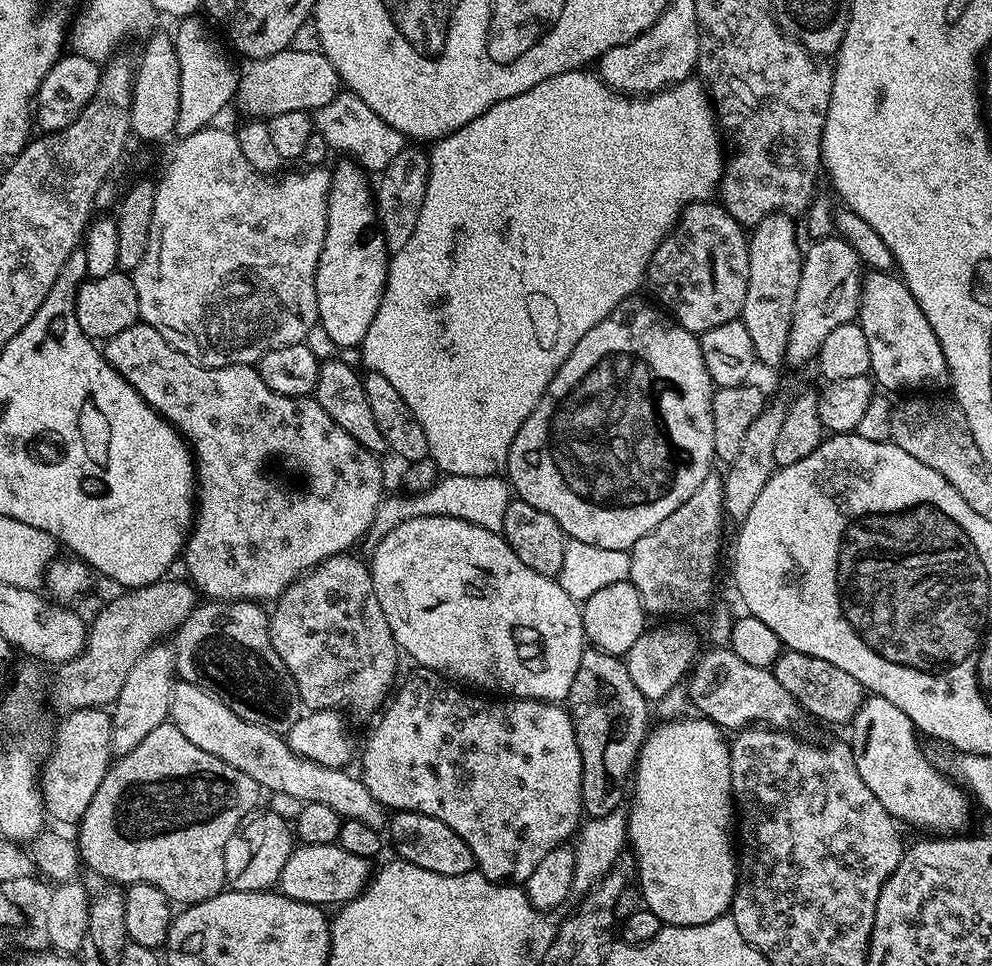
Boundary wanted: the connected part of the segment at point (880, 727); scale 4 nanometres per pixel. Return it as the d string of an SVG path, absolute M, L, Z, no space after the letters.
M869 695L860 704L850 725L852 753L862 774L862 782L870 786L874 798L886 806L893 820L925 828L928 834L960 834L965 831L972 816L973 801L969 793L951 775L939 772L928 761L924 748L920 745L918 730L886 698Z

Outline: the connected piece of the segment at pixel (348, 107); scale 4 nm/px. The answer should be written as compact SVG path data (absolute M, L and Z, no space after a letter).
M342 90L333 100L326 102L326 106L316 109L314 128L319 136L326 138L333 153L344 152L340 154L354 158L355 163L372 174L379 173L406 148L406 137L401 132L382 122L382 118L378 118L378 114L374 114L362 98L347 90Z

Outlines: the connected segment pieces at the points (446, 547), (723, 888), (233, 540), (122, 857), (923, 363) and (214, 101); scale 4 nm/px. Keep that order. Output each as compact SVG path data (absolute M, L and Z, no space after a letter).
M419 516L404 520L394 530L375 541L376 549L372 552L370 567L372 581L378 602L382 606L382 614L386 614L386 622L390 622L390 630L396 639L396 647L405 657L417 660L420 668L429 668L445 678L451 678L464 686L477 684L480 688L489 688L492 694L503 694L508 698L522 700L546 700L549 702L567 701L570 686L574 686L574 674L578 674L578 662L586 647L584 623L580 613L581 605L566 590L562 590L559 579L538 574L538 570L530 570L518 554L504 541L503 535L491 532L469 520L453 516Z
M688 719L657 723L657 728L655 725L645 736L640 757L636 759L630 803L626 808L626 840L630 848L632 844L634 876L637 881L640 879L638 887L643 907L649 908L661 920L661 925L674 928L702 926L725 915L731 909L738 879L738 860L734 855L730 744L714 721Z
M138 322L122 334L114 334L114 338L103 341L102 351L104 357L138 390L138 394L154 409L163 416L168 423L173 424L177 432L188 442L194 457L194 519L192 531L188 534L188 540L184 544L182 553L182 565L188 573L187 579L201 597L208 600L255 600L257 602L275 601L277 596L282 595L296 579L310 571L315 564L322 563L326 558L338 556L349 551L351 544L356 544L364 535L369 535L372 523L376 521L376 511L382 497L385 495L384 472L380 469L377 453L368 452L312 396L287 396L278 394L262 382L259 371L250 364L235 364L234 366L222 366L221 368L207 368L201 364L195 364L186 354L182 354L154 326Z
M165 722L154 730L150 730L150 734L146 734L146 738L142 738L142 742L138 742L138 746L134 746L134 750L119 757L109 768L106 778L102 778L102 786L98 786L90 806L86 806L86 814L78 822L80 833L74 836L74 843L80 850L80 858L86 865L87 871L89 868L90 871L97 872L102 879L108 880L104 882L111 882L116 886L130 884L158 886L158 890L162 890L162 894L166 894L168 899L177 905L197 904L225 891L226 858L224 855L226 854L226 842L230 842L234 830L238 830L238 826L245 816L250 812L257 811L259 804L256 803L259 802L260 795L262 795L261 786L258 782L254 782L254 778L250 778L250 774L242 774L242 770L234 770L234 766L222 762L222 758L214 758L214 754L206 754L206 750L198 750L198 746L194 746L194 742L190 742L190 738L186 738L182 734L182 730L175 728L171 722Z
M871 270L863 273L858 323L870 346L871 375L879 387L881 384L884 388L920 390L923 384L949 383L950 373L942 346L934 330L930 330L922 306L914 302L914 294L910 294L899 275Z
M196 14L183 17L173 35L179 64L179 116L175 122L175 135L179 139L211 125L228 102L230 104L235 99L239 88L240 76L230 64L225 43L218 40L219 35L214 28L212 30L198 17Z

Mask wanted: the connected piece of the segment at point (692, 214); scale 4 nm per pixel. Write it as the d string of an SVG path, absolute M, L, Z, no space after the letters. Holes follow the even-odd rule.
M699 200L696 204L687 204L684 207L684 215L676 221L676 225L664 237L664 240L654 250L653 256L650 258L646 273L647 287L652 287L653 294L661 300L659 303L667 309L672 319L677 324L681 324L686 330L697 334L706 330L714 330L714 326L722 326L722 322L730 322L737 319L740 311L744 308L742 294L738 290L742 290L742 286L748 286L748 284L736 284L736 282L748 280L748 275L750 274L748 242L749 237L746 235L745 225L739 224L719 203ZM712 266L718 272L718 284L722 284L722 288L738 288L738 290L736 292L726 292L726 298L720 298L720 300L714 298L714 292L706 292L708 274L710 274Z

